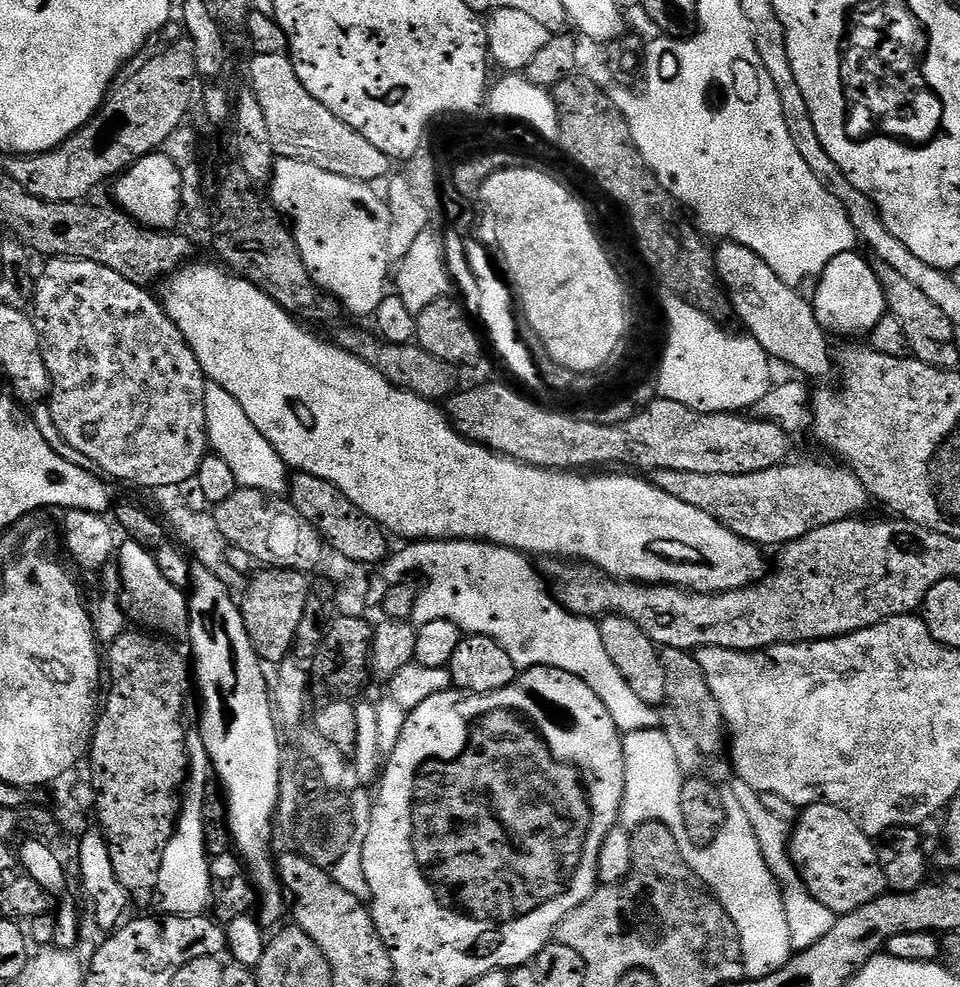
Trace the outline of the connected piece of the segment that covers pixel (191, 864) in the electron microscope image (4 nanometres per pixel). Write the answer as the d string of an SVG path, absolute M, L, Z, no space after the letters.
M195 778L189 779L182 789L180 817L176 819L176 829L166 846L166 854L162 854L162 870L158 870L156 896L161 913L185 916L199 911L204 914L213 903L208 832L204 828L204 795L207 792L207 782Z

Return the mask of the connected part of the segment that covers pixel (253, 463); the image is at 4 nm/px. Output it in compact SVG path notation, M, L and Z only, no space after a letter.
M208 382L204 386L206 398L206 430L211 451L221 456L234 470L237 485L267 494L284 494L290 488L290 469L274 446L246 418L246 410L222 386Z

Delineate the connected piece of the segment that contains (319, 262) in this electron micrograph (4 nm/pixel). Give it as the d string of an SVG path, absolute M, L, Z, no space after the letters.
M277 159L276 169L272 172L270 199L281 213L289 214L292 235L308 267L313 282L327 295L337 298L345 309L356 316L375 317L378 306L389 291L388 251L392 248L392 220L394 213L389 210L387 199L375 192L371 183L363 180L342 178L322 170L310 162L301 160Z

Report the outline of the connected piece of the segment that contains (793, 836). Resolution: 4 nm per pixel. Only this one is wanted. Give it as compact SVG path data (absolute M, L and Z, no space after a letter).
M821 802L799 813L800 821L790 832L790 851L804 884L824 906L844 916L883 896L888 883L876 853L877 841L866 835L860 823L844 808Z

